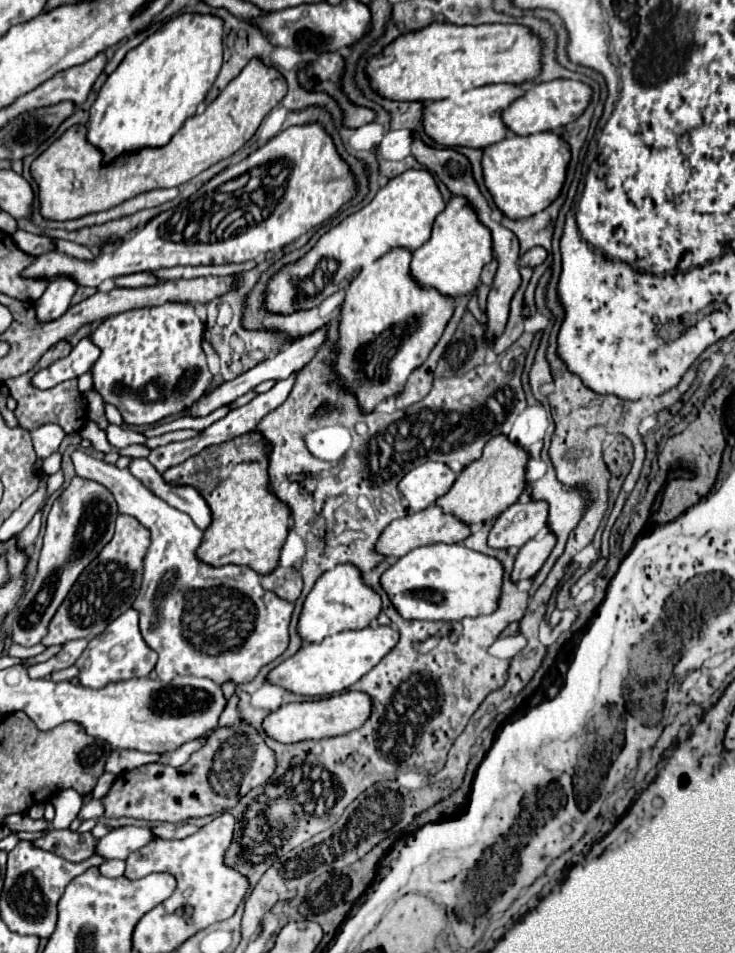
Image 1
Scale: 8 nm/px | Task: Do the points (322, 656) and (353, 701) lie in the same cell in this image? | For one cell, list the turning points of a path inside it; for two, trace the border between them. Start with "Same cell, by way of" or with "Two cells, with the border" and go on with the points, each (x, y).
Two cells, with the border (306, 698), (329, 697), (334, 696), (335, 694), (340, 694), (341, 692), (346, 692), (348, 690)

